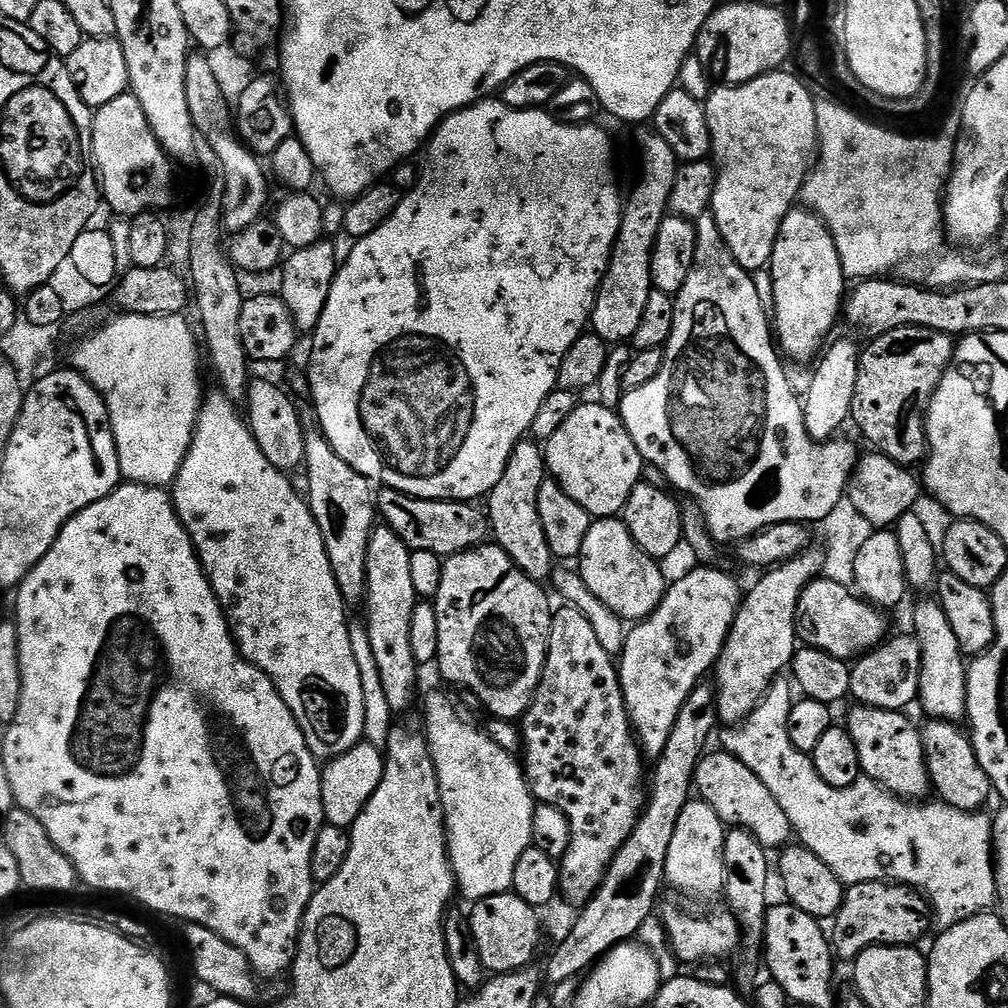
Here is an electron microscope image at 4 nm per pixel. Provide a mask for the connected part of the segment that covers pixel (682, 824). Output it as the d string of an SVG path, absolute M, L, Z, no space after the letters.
M693 798L682 810L674 838L670 838L670 850L666 854L664 878L667 887L675 890L681 897L693 896L696 900L712 900L724 890L722 874L722 846L726 825L710 810L705 800Z

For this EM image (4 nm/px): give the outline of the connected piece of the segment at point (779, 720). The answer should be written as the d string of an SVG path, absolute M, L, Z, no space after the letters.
M784 678L773 680L772 685L768 687L767 694L760 700L760 705L745 720L740 721L739 724L725 727L723 729L724 733L721 731L719 736L721 735L720 740L724 743L721 744L723 751L729 752L734 758L738 758L738 762L742 762L742 766L747 766L750 770L754 770L754 774L758 774L758 779L766 785L766 790L770 790L770 794L774 794L774 798L778 801L778 806L782 806L782 811L786 813L786 818L790 818L790 826L792 827L795 839L814 854L818 854L818 858L822 858L822 862L826 862L826 866L830 866L830 870L834 870L836 877L846 886L849 884L870 882L871 880L883 880L885 882L906 884L909 888L915 888L917 892L926 897L930 905L931 915L934 917L935 923L936 920L940 923L939 927L941 929L949 928L966 918L978 916L982 912L989 911L996 904L996 865L992 850L993 817L991 815L987 816L987 811L984 810L963 812L943 802L928 804L929 802L901 800L893 792L887 792L881 784L875 784L873 780L867 778L855 780L853 784L845 788L826 786L826 782L822 782L822 778L818 778L818 770L814 770L814 762L811 755L806 752L799 752L794 746L794 742L790 742L788 719L790 718L790 710L794 703L794 695L792 696L794 688L789 681L788 684L784 681Z

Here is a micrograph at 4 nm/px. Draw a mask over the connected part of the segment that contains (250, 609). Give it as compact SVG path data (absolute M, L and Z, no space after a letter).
M213 390L212 393L205 395L203 397L201 406L200 406L200 416L196 419L196 429L194 430L194 434L192 435L192 445L190 446L190 450L186 454L186 458L182 462L182 466L178 470L178 474L176 475L176 481L170 486L170 495L172 497L172 505L176 508L176 513L178 514L178 518L182 522L182 526L187 530L190 534L190 538L192 539L192 544L196 548L196 556L200 560L200 564L204 567L204 572L208 576L209 582L212 583L212 589L214 590L214 594L216 595L216 600L220 603L220 608L224 611L224 617L228 620L228 629L231 630L232 636L236 639L236 645L238 646L238 650L248 659L250 663L254 666L258 666L258 670L262 670L272 679L274 682L274 686L278 690L278 694L282 698L282 702L286 702L286 706L290 710L290 714L294 714L294 718L298 722L298 726L302 730L302 738L306 738L306 746L310 750L310 754L315 756L317 761L327 762L329 760L333 760L334 758L338 758L342 754L346 754L346 750L350 750L354 747L355 744L361 743L365 739L364 737L364 723L366 722L366 709L365 703L363 701L363 692L362 692L362 679L361 675L358 672L358 665L354 660L354 653L351 650L351 642L350 642L350 634L348 633L348 623L350 621L349 614L344 613L346 611L346 605L344 603L344 599L342 598L342 594L338 590L338 582L334 578L334 570L330 566L330 558L326 554L326 542L322 542L322 530L318 530L318 522L314 522L314 514L308 508L308 501L305 499L303 495L300 496L296 493L296 488L291 484L290 481L287 480L285 473L281 471L281 469L276 468L271 462L270 458L266 458L266 454L262 454L262 450L258 446L258 442L252 436L252 430L248 427L245 417L243 415L240 416L238 413L237 405L233 404L231 400L228 399L227 396L224 395L223 392L219 390Z

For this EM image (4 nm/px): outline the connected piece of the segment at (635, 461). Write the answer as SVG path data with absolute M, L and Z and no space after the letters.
M581 403L574 414L570 414L570 418L558 426L558 434L550 437L543 449L547 475L560 484L562 490L566 490L566 494L570 494L570 498L574 498L574 502L578 502L578 506L582 506L582 510L586 510L593 518L619 517L630 494L641 483L643 476L640 475L646 471L644 459L640 456L638 446L634 446L634 438L630 438L619 411L612 409L611 412L604 404Z

